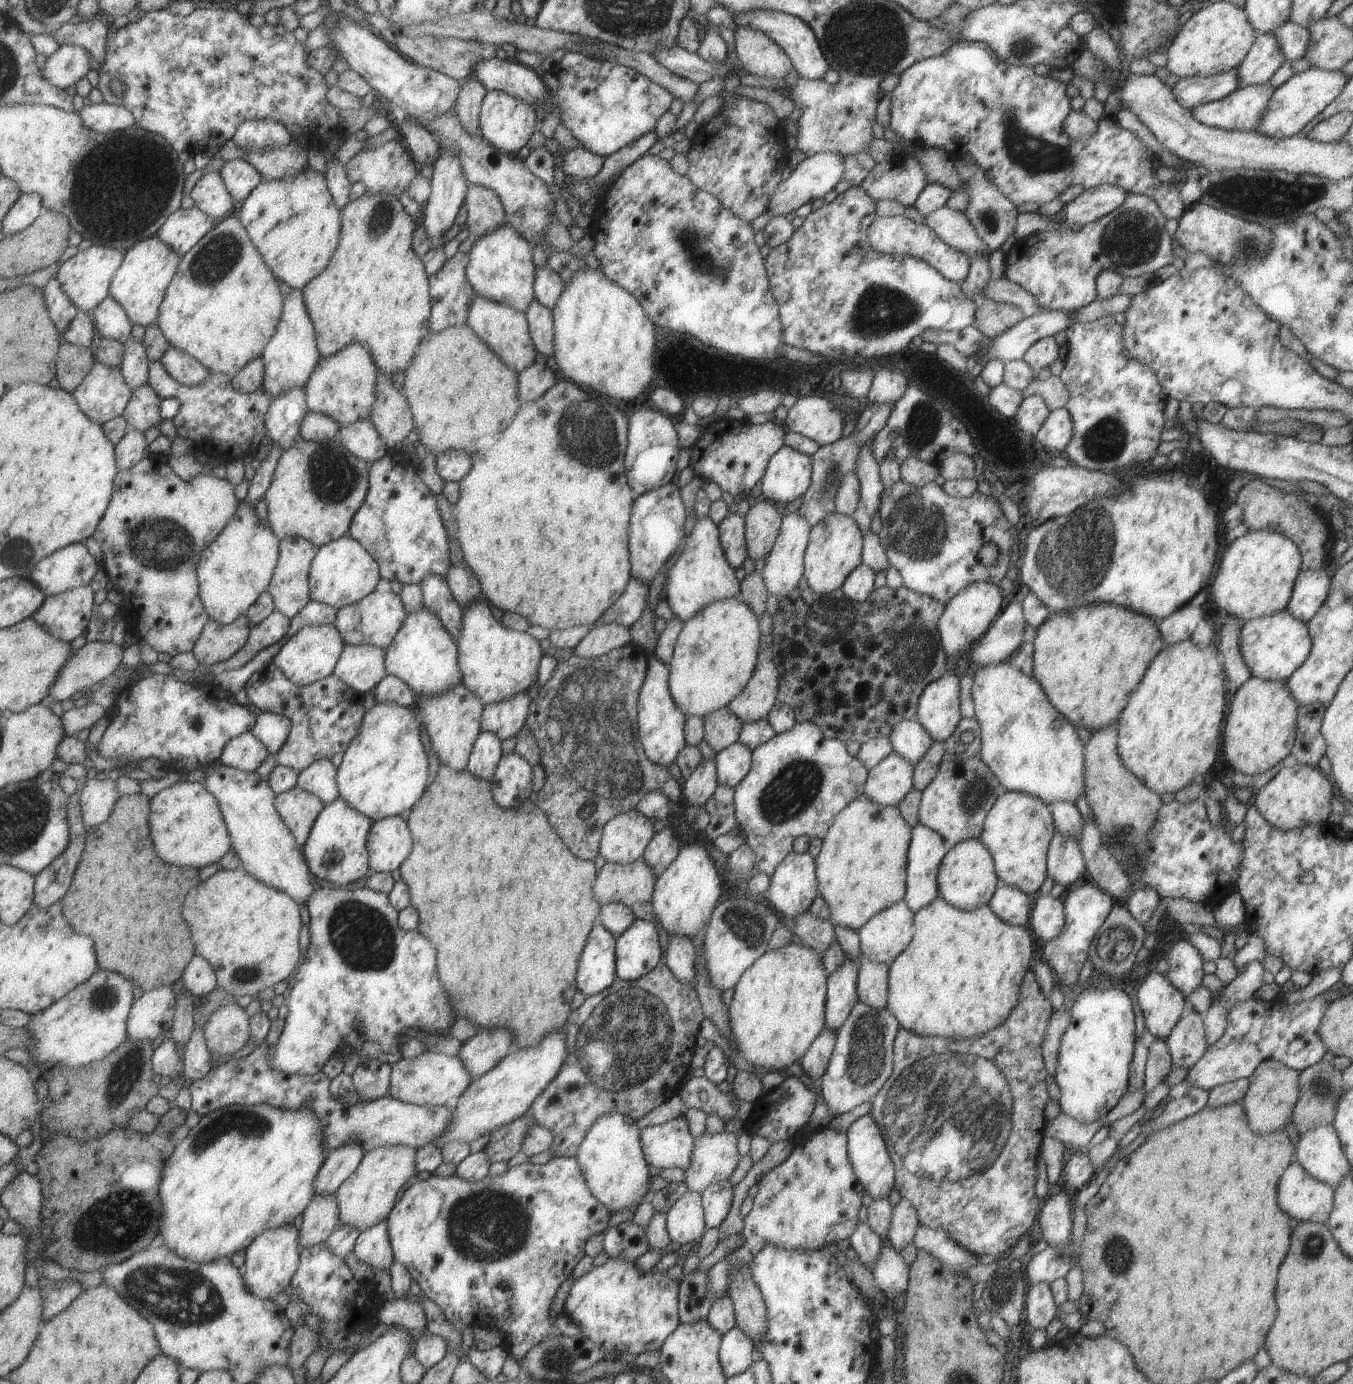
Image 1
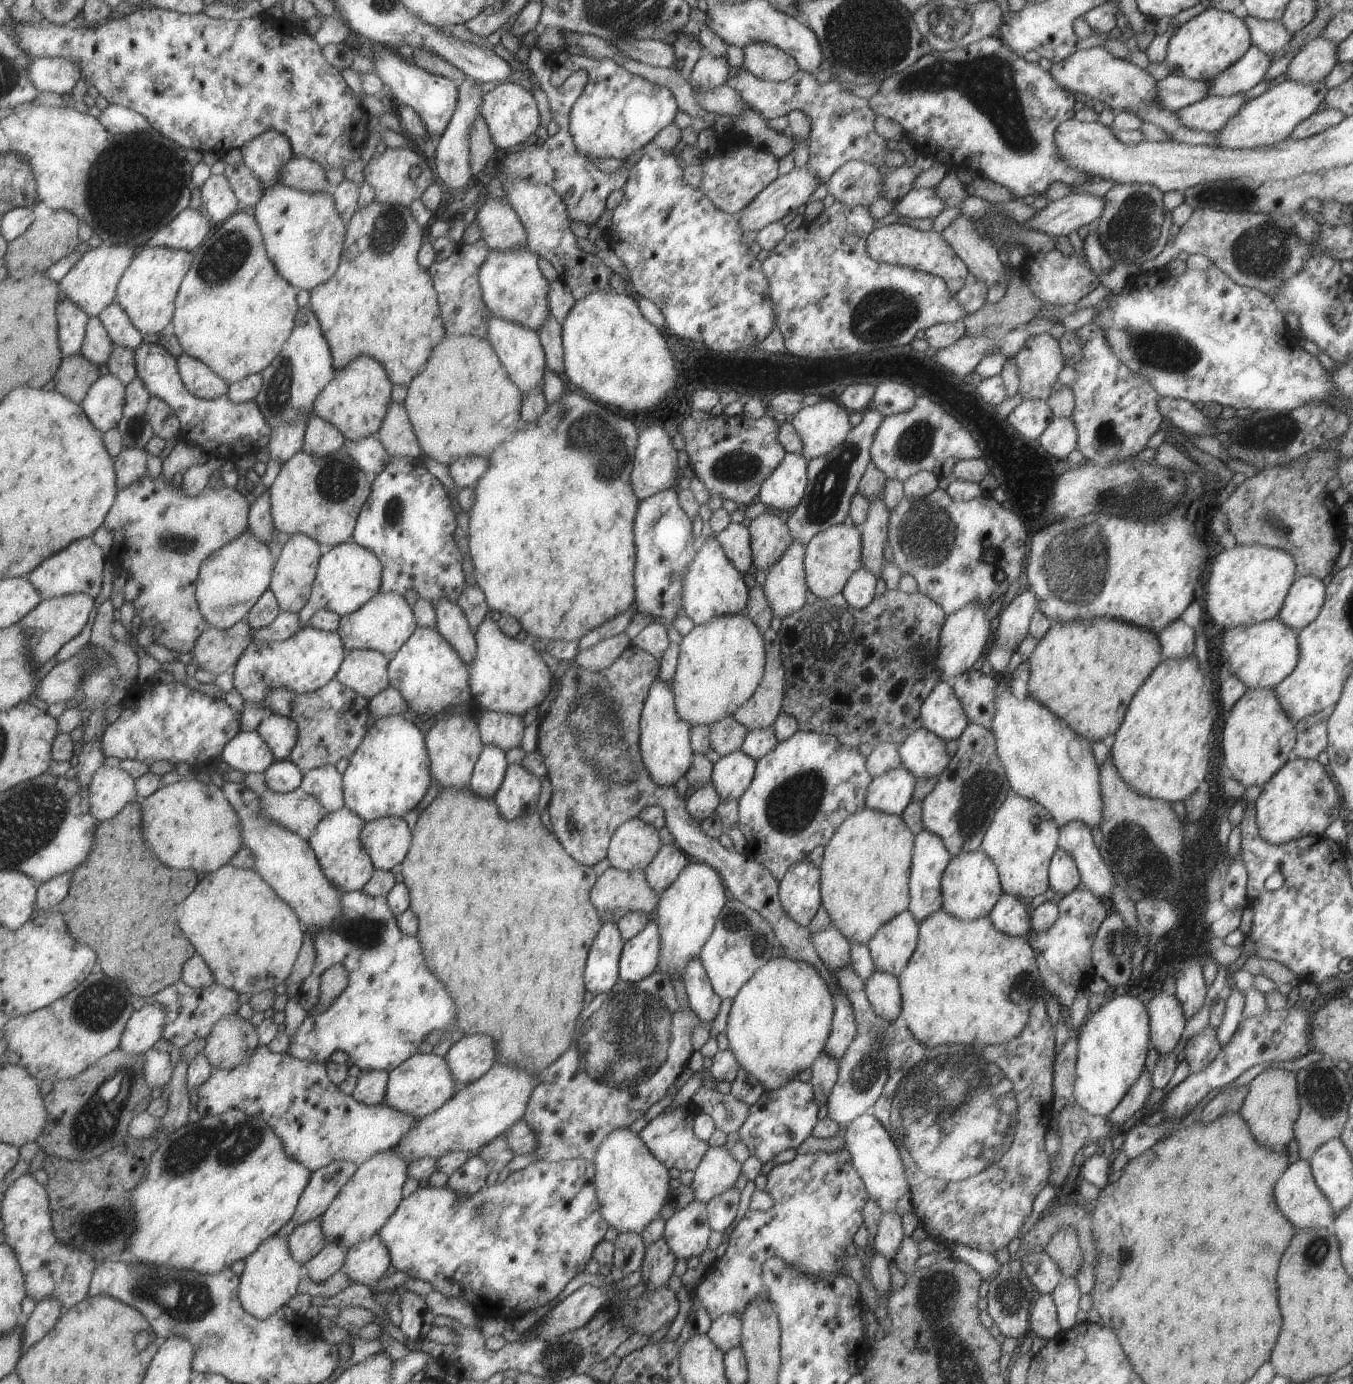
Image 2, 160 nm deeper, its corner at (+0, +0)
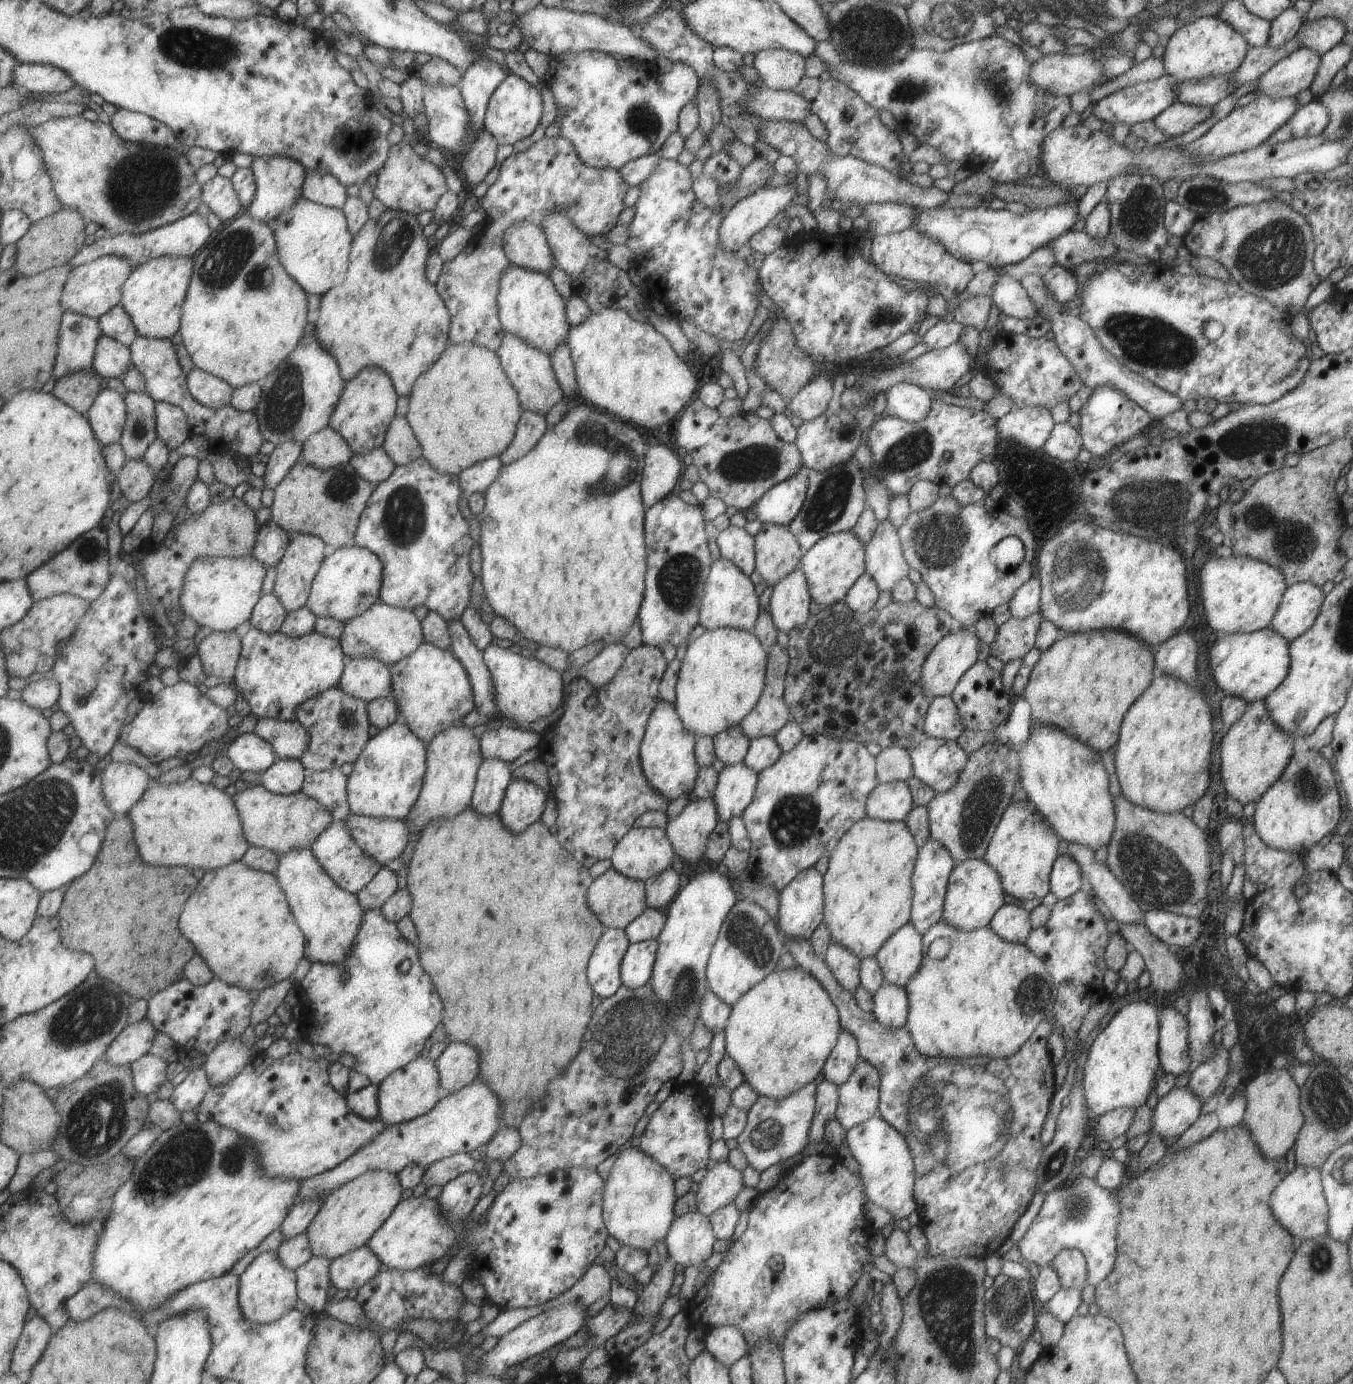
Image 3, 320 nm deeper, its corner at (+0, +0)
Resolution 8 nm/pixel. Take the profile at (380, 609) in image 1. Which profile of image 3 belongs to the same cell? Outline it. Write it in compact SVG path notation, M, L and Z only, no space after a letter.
M374 602L365 612L344 623L340 640L347 659L377 659L387 666L409 656L424 640L419 620L409 609Z

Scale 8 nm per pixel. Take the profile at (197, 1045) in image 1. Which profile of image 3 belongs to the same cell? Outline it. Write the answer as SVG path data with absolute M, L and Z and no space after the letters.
M201 1068L189 1072L185 1080L174 1088L169 1099L181 1112L183 1110L197 1112L211 1087L206 1070Z

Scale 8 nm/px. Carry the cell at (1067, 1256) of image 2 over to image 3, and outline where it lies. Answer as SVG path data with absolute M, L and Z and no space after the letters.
M1077 1249L1061 1250L1054 1256L1051 1265L1058 1274L1060 1288L1082 1289L1086 1286L1086 1260Z

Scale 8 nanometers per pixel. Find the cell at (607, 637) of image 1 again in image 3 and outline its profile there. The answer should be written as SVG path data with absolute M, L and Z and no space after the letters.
M621 642L605 645L601 652L597 653L597 656L594 656L589 662L576 670L569 670L565 676L569 678L571 674L576 674L583 677L595 688L600 687L615 676L617 669L623 664L629 651Z

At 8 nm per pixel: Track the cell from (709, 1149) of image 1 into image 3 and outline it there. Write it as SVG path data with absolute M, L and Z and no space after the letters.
M727 1161L715 1163L706 1170L696 1192L696 1210L707 1217L714 1210L733 1203L744 1184L742 1172Z

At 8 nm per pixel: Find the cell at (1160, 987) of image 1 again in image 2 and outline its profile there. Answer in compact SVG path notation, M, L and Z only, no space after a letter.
M1156 993L1146 1004L1151 1046L1161 1054L1171 1053L1183 1032L1186 1021L1175 995Z

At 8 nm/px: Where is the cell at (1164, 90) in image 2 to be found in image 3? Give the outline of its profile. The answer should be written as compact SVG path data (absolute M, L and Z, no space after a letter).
M1167 74L1156 78L1155 80L1148 80L1142 83L1135 83L1121 90L1110 93L1106 97L1100 98L1098 101L1092 103L1091 114L1095 118L1103 122L1109 122L1113 126L1117 124L1129 124L1131 126L1135 123L1140 123L1146 120L1153 120L1164 108L1167 108L1174 102L1175 80Z

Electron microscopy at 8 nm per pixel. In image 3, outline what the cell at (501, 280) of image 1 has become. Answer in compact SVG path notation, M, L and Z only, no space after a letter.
M510 264L498 280L496 301L504 333L516 336L549 356L559 345L566 343L570 327L564 311L566 302L547 275Z

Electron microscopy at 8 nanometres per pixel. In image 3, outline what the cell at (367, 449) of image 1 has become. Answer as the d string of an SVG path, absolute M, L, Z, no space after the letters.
M382 447L371 449L362 455L353 454L348 463L363 480L369 481L373 486L385 480L395 468L394 462Z

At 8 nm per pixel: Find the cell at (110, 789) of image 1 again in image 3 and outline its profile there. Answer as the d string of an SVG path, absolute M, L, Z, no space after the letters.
M111 761L103 772L104 795L119 816L127 814L153 782L149 772L135 763Z

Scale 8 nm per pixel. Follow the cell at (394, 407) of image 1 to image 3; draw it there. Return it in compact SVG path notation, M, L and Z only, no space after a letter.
M396 415L387 427L381 447L395 465L405 466L422 456L420 444L406 418Z

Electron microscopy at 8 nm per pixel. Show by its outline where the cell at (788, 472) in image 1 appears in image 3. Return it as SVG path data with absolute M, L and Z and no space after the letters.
M801 464L796 473L787 480L774 484L755 502L753 508L761 524L786 527L790 520L795 518L805 500L808 485L806 469L806 466Z

